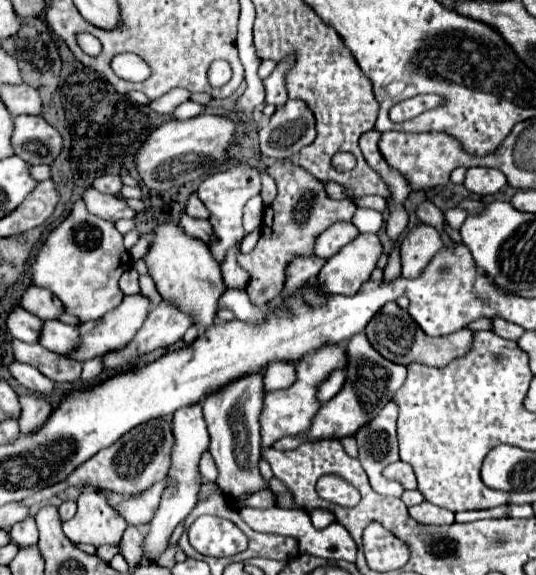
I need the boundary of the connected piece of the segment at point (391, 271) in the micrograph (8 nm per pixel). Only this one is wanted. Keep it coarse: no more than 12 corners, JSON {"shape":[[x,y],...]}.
{"shape":[[398,247],[388,255],[384,279],[394,279],[400,275],[400,255]]}

